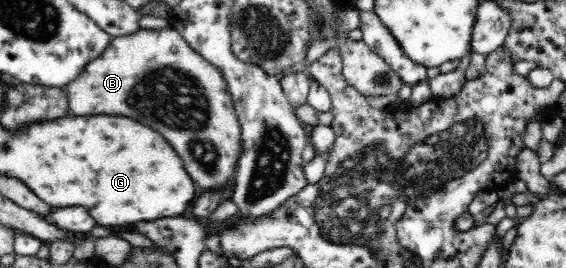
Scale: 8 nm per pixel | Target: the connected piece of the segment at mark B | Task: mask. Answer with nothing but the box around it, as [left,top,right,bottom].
[66,25,241,194]

